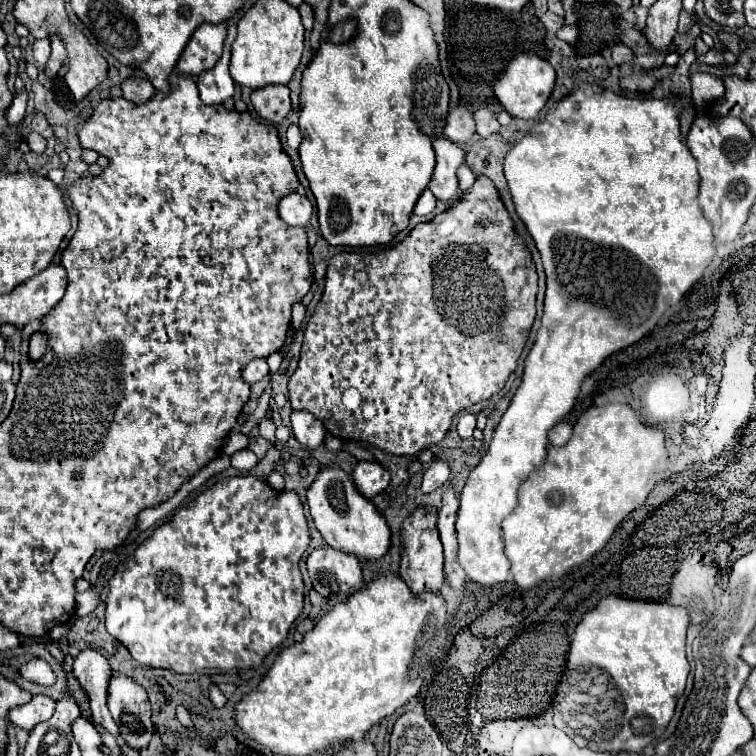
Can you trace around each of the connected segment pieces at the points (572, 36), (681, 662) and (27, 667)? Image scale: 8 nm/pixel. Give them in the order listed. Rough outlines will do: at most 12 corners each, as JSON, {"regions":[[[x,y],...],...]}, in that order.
{"regions":[[[562,26],[556,38],[574,44],[578,26]],[[606,596],[570,636],[552,726],[642,752],[690,672],[684,608]],[[40,658],[26,662],[18,674],[34,684],[54,686],[56,674]]]}

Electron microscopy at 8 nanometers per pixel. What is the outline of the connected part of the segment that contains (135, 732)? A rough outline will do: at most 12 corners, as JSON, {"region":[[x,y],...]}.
{"region":[[112,674],[108,710],[122,738],[142,750],[152,738],[146,690]]}

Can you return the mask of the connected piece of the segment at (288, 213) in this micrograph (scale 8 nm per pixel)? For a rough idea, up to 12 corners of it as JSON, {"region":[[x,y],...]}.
{"region":[[296,192],[278,204],[280,218],[290,226],[306,226],[312,204]]}

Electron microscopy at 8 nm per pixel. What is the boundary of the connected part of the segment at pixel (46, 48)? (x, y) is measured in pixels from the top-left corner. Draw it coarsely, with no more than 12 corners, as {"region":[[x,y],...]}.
{"region":[[36,40],[32,46],[38,66],[44,66],[50,58],[50,40]]}

